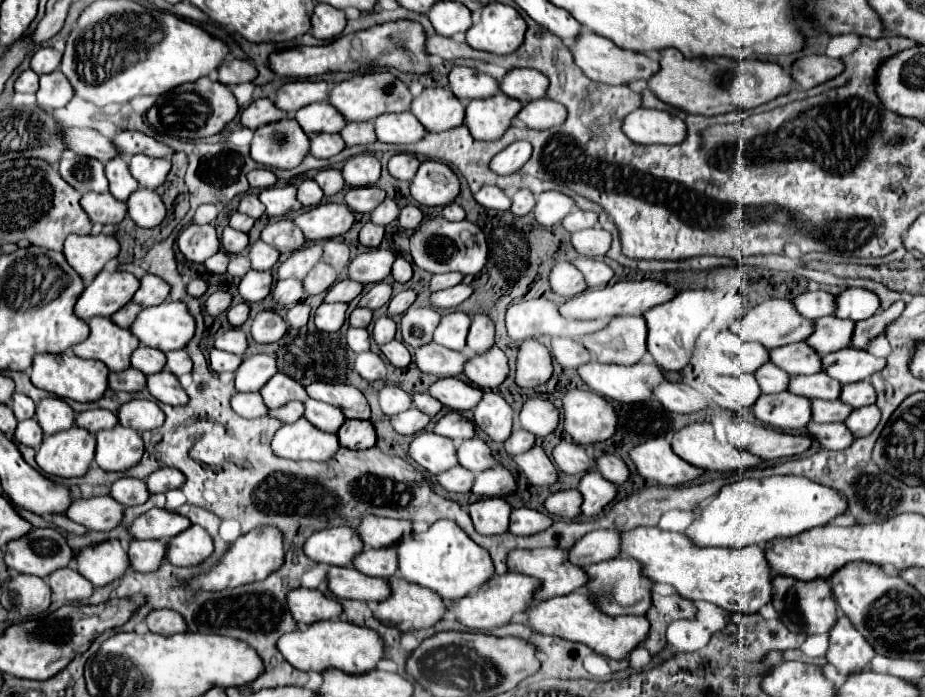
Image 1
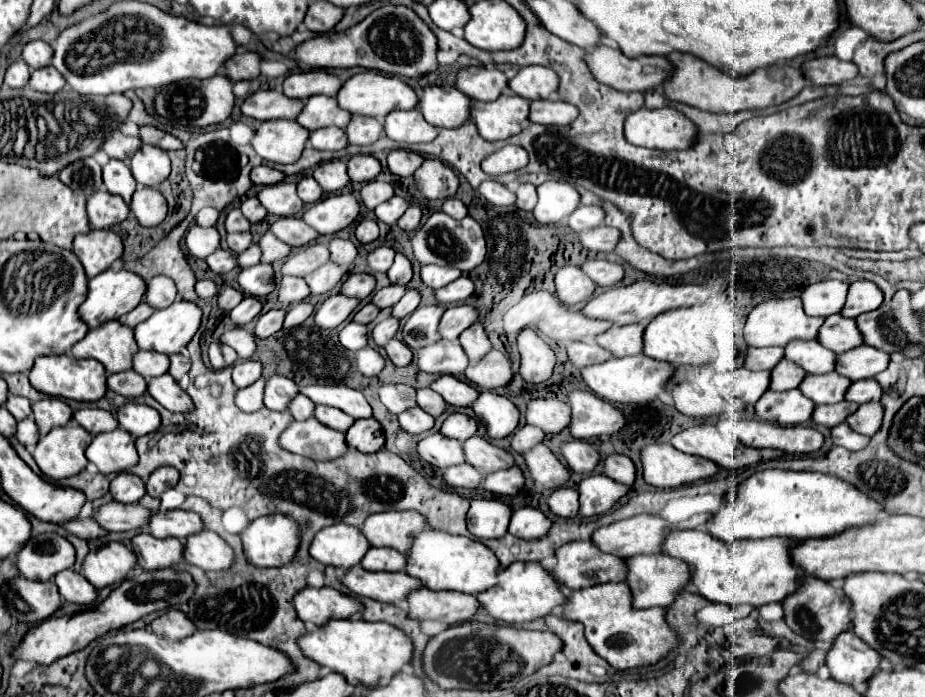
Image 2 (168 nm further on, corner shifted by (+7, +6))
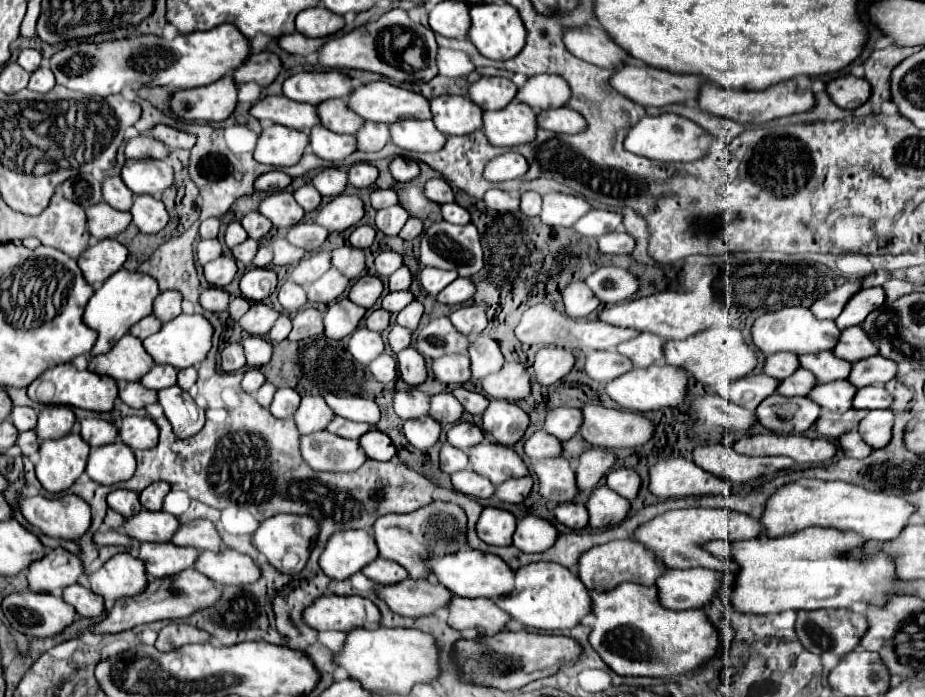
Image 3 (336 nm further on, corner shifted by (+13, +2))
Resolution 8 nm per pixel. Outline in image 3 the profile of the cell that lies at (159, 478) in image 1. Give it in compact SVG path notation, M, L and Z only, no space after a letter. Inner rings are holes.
M153 482L149 484L143 492L141 492L141 504L145 510L161 510L163 498L165 494L171 490L171 486L167 482Z

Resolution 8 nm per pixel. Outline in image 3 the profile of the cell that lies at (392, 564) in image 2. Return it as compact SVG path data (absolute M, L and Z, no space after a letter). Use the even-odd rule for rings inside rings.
M375 558L361 572L377 584L395 584L395 582L401 582L409 576L403 566L395 564L393 560L385 560L385 558Z

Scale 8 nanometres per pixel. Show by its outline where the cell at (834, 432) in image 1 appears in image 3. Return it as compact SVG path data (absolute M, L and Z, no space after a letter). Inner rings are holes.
M849 430L845 432L841 438L839 438L839 446L843 450L845 456L851 456L851 458L865 458L873 448L869 448L857 430Z

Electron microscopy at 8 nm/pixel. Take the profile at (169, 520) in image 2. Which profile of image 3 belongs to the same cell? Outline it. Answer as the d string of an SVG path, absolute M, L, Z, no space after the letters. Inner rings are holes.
M191 520L187 524L181 524L173 534L171 544L191 546L197 550L215 550L215 552L223 548L219 534L209 520Z

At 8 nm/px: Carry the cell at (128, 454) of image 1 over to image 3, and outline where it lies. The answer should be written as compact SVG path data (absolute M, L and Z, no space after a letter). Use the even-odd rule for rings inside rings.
M121 440L91 448L85 472L99 484L117 484L129 480L135 472L135 454Z

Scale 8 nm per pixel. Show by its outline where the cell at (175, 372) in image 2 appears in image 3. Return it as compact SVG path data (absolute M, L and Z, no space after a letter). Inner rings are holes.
M193 366L177 372L177 386L183 390L187 390L191 384L195 384L195 380L197 380L197 370Z

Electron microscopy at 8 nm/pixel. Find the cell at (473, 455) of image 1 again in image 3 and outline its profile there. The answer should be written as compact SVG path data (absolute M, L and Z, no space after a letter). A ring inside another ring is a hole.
M481 442L477 446L471 446L467 450L467 456L471 468L481 476L487 476L495 486L509 478L519 478L529 474L527 466L513 450L493 442Z

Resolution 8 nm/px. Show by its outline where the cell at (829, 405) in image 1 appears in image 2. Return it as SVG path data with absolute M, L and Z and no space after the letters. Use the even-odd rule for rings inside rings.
M839 402L839 404L821 404L821 406L815 406L815 412L813 412L813 422L815 424L821 424L821 426L827 426L827 428L833 428L835 424L841 424L847 420L847 416L851 412L855 412L859 406L855 402Z

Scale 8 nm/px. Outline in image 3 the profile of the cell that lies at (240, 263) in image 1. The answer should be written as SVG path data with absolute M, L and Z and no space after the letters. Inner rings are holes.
M259 246L259 250L257 250L257 254L255 254L255 258L253 258L251 264L267 268L271 264L271 258L273 258L273 254L269 252L269 248L267 246Z

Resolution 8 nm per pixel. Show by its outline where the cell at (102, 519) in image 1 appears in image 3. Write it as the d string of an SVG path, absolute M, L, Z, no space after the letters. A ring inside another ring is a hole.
M143 508L141 512L123 518L123 526L119 530L139 542L167 542L177 526L179 522L173 514Z

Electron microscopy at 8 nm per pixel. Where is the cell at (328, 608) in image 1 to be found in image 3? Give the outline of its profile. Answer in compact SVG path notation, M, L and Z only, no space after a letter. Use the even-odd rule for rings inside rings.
M321 596L303 610L303 620L313 630L343 630L379 622L379 608L361 596Z

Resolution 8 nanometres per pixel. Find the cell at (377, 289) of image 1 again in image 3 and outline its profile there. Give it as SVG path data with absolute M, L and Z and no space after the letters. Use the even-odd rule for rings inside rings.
M409 290L405 292L389 292L387 296L383 296L381 300L381 308L391 312L391 314L397 314L401 308L405 308L409 302L413 300L413 294Z

